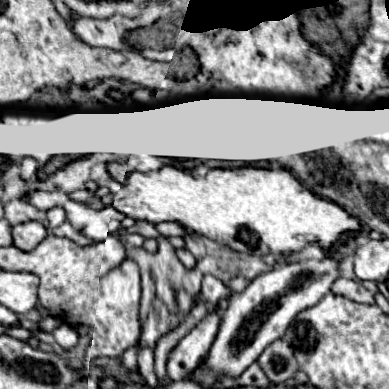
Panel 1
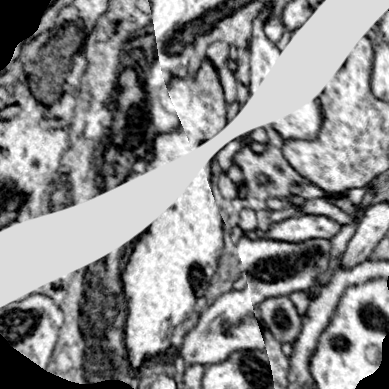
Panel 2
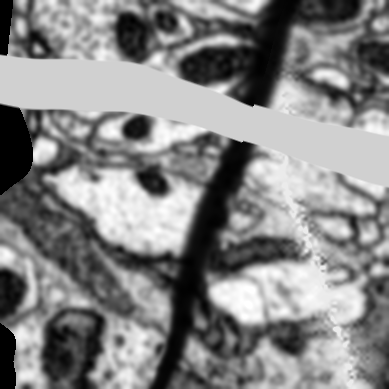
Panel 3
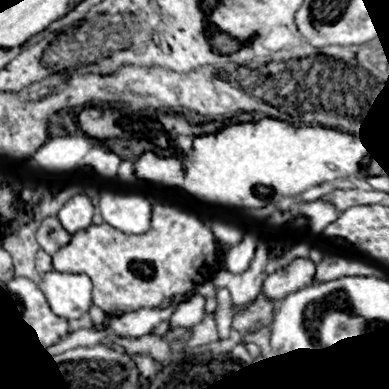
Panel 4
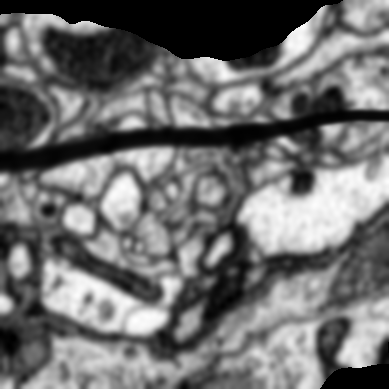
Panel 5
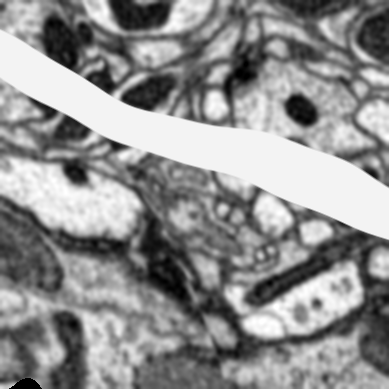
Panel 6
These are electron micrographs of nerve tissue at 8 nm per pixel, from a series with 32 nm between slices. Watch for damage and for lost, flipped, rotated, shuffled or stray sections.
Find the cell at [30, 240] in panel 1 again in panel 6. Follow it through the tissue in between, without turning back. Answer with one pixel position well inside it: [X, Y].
[314, 233]

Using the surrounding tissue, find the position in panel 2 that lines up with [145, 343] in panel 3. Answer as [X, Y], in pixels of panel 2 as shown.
[52, 142]

